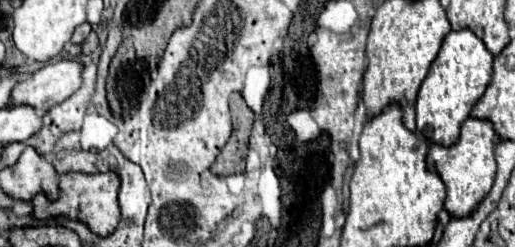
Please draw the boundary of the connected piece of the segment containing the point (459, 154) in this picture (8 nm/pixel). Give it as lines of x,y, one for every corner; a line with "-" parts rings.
469,117
461,127
461,135
455,145
451,147
433,145
433,149
427,155
427,169
437,173
445,183
445,189
447,189
445,209
453,219
465,219
467,215
471,215
493,187
493,181
495,181
493,137
495,137
495,131
489,121

